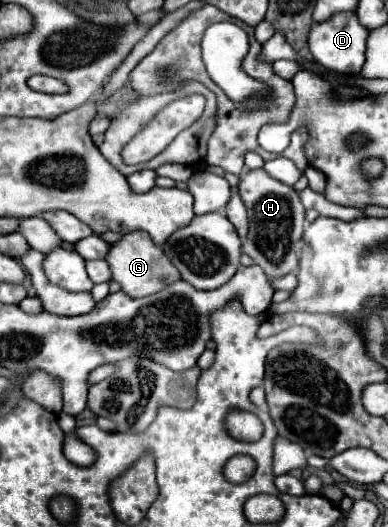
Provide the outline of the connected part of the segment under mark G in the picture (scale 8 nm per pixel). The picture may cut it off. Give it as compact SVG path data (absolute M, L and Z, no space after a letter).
M129 232L125 236L121 236L115 244L111 244L107 256L105 256L113 280L121 284L121 290L133 298L143 298L149 296L153 292L159 292L161 288L173 284L173 280L181 278L177 268L173 268L173 264L169 264L169 258L165 256L163 248L153 244L153 240L145 234L145 232Z

